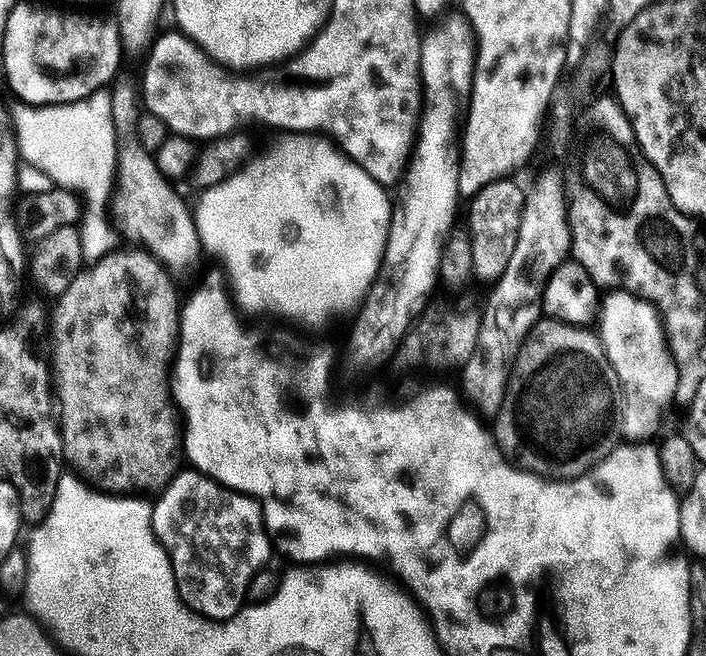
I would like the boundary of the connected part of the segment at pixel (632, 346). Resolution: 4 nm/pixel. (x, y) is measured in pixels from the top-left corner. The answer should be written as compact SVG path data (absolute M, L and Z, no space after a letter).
M612 290L603 297L598 308L598 335L606 350L606 358L610 358L610 366L614 366L614 374L618 374L618 382L622 393L620 405L620 434L628 442L648 442L660 428L660 419L668 407L673 407L678 386L678 366L668 349L668 340L664 336L664 324L660 321L654 305L636 296L632 292Z

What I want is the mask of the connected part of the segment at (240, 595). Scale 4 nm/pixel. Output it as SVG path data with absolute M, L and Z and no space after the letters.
M177 471L175 478L155 497L152 529L170 558L178 594L184 599L184 605L208 620L229 620L245 607L247 586L256 572L263 569L269 563L267 560L274 556L274 545L264 526L260 504L253 496L230 490L201 472L184 471Z

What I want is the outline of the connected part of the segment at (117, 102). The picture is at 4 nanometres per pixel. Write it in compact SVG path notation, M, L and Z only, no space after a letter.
M124 74L117 75L110 84L110 114L114 118L114 126L116 127L116 177L114 179L114 187L110 192L110 208L112 206L112 218L110 218L111 223L115 225L118 229L119 235L123 237L125 241L131 242L133 245L139 246L148 252L156 259L158 262L162 262L164 267L168 269L169 272L173 274L179 274L179 272L184 272L192 263L195 262L196 258L202 254L202 249L200 246L200 239L196 233L196 224L192 221L192 212L190 211L189 205L188 208L184 205L184 200L171 188L173 186L170 183L170 180L160 172L159 166L156 165L153 153L147 152L147 150L142 147L138 142L138 134L136 133L136 120L142 115L142 92L138 87L137 81L136 84L131 80L130 77L124 76Z

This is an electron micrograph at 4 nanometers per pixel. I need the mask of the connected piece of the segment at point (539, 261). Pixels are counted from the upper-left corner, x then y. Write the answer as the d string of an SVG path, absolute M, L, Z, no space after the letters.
M544 172L527 189L514 251L482 306L475 350L462 366L461 389L466 396L468 394L467 399L474 406L476 404L475 409L488 418L495 417L501 406L512 359L515 359L529 330L541 317L544 282L558 265L564 263L571 251L568 199L563 181L561 173L559 176L556 172Z

